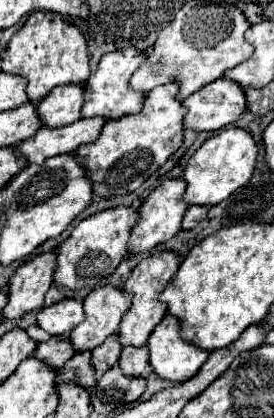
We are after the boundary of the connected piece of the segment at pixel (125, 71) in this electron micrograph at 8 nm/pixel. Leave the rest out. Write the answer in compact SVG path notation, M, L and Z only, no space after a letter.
M123 48L117 52L109 52L99 60L97 70L87 78L87 82L83 84L83 92L85 92L85 104L81 106L81 118L93 118L93 116L101 116L105 120L119 120L127 114L135 114L141 110L143 104L143 94L141 92L131 92L129 90L129 78L133 76L133 72L141 66L141 62L147 56L135 48Z

